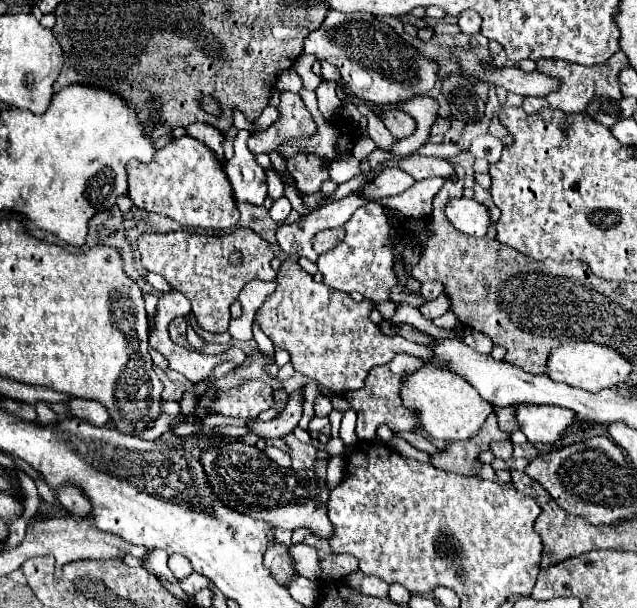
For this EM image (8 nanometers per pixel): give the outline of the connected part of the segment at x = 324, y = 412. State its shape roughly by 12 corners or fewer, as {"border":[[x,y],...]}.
{"border":[[325,394],[315,398],[315,414],[329,416],[333,410]]}

